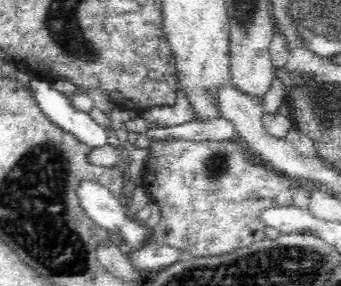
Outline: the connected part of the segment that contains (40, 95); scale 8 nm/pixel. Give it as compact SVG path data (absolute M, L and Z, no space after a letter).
M32 75L30 79L30 91L41 108L42 113L52 120L59 127L65 128L65 131L73 132L83 143L92 145L93 147L101 147L107 142L107 135L101 125L97 125L89 113L79 111L75 104L70 100L69 96L64 93L58 92L52 86L52 81L44 76Z

